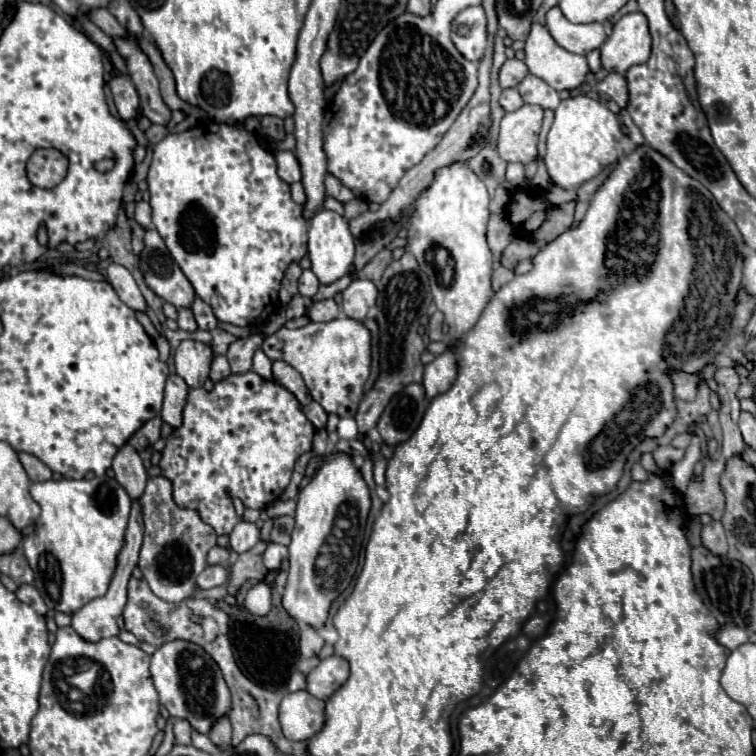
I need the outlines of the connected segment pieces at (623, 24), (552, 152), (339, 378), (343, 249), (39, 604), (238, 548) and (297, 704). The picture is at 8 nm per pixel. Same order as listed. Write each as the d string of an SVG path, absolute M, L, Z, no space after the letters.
M644 13L624 15L612 31L612 37L600 47L602 67L606 71L626 73L632 65L646 63L652 47L652 37L648 31L648 19Z
M578 93L576 97L568 97L560 103L560 107L554 111L554 123L548 131L548 141L546 141L546 155L544 155L544 163L548 169L550 179L562 187L562 189L578 189L584 181L596 177L604 167L616 163L622 157L622 147L620 147L620 139L624 137L622 127L620 127L620 119L618 115L614 115L606 105L602 105L600 101Z
M342 317L342 319L328 321L328 323L312 323L310 321L298 329L282 327L274 335L264 339L262 351L272 361L286 361L288 365L292 365L304 377L304 383L306 383L312 399L318 401L326 409L326 413L334 413L338 417L354 417L356 415L360 399L364 395L364 383L370 375L370 331L364 327L364 323Z
M320 209L310 219L310 231L308 231L308 255L312 261L312 271L320 279L320 283L328 285L342 275L346 275L352 269L354 261L354 239L348 227L348 219L336 211Z
M20 585L20 589L16 591L16 597L22 603L28 603L30 607L34 607L36 613L40 613L40 615L46 615L48 613L48 607L46 607L42 595L36 591L36 587L32 587L32 585Z
M238 521L234 531L230 533L230 549L236 553L244 553L252 549L260 539L260 531L254 523L248 521Z
M308 691L288 693L280 703L280 725L282 725L282 733L290 741L308 741L324 725L324 701L312 697Z

